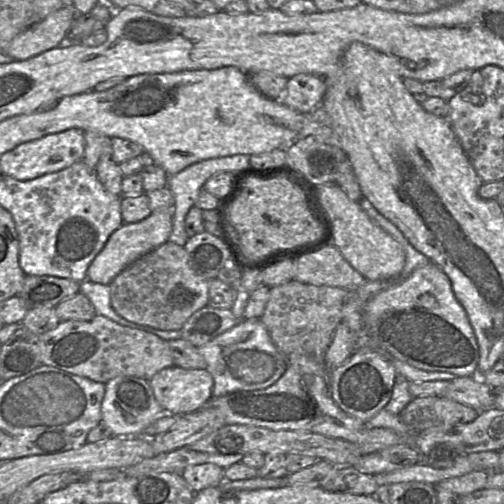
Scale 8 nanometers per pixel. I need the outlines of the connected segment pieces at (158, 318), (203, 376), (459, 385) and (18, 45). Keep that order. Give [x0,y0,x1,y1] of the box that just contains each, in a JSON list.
[[109,242,209,330],[150,368,214,415],[443,377,495,411],[2,5,77,61]]

